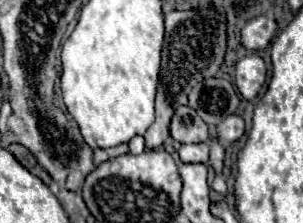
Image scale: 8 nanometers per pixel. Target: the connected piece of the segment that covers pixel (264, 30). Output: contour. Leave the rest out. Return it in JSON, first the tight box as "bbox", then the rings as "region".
{"bbox":[242,16,276,50],"region":[[[258,16],[248,20],[248,24],[242,30],[242,44],[250,50],[262,50],[270,44],[270,40],[276,34],[276,20],[268,18],[268,16]]]}

